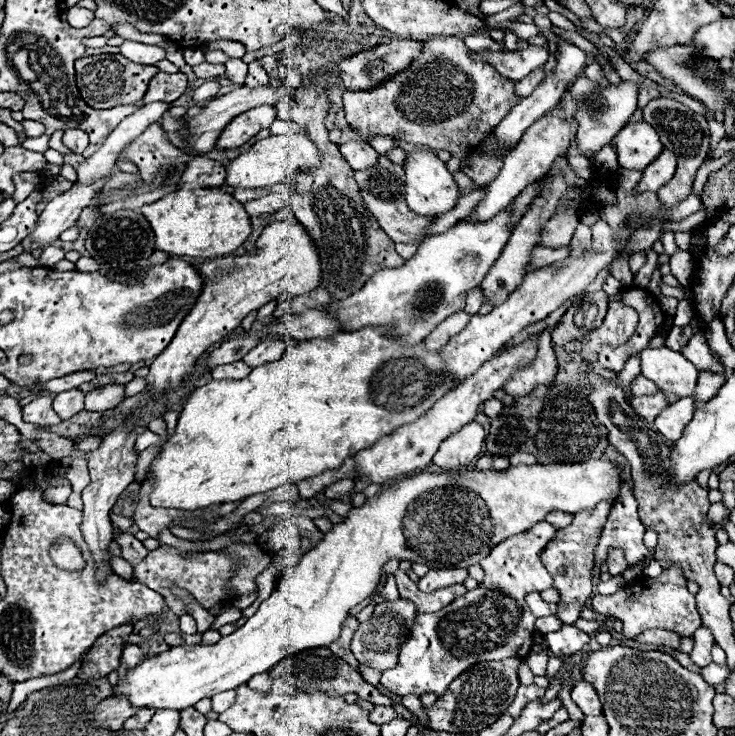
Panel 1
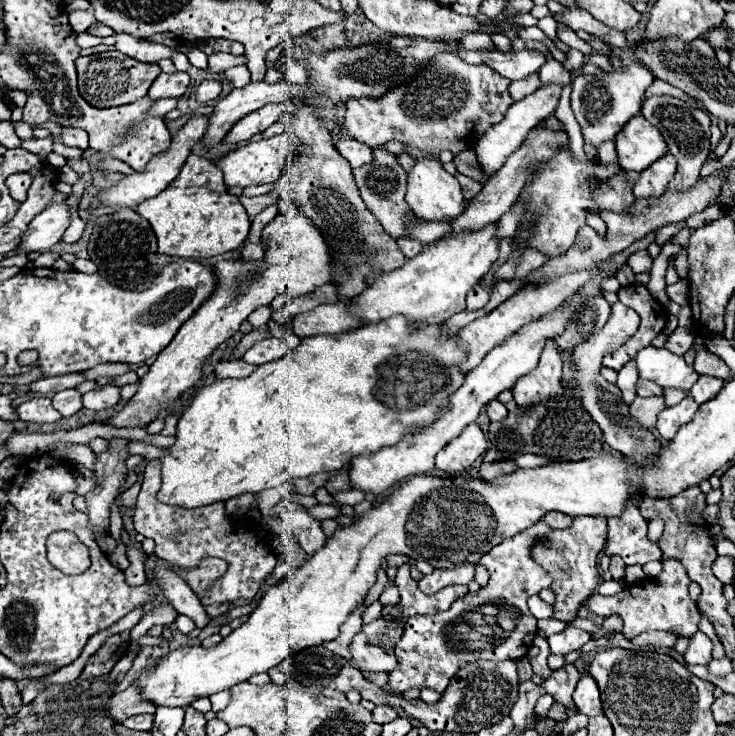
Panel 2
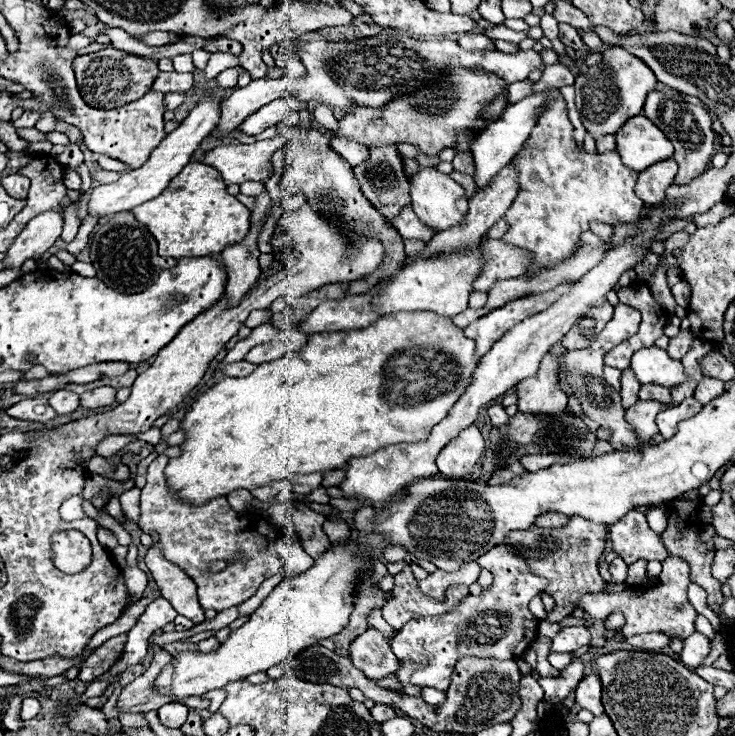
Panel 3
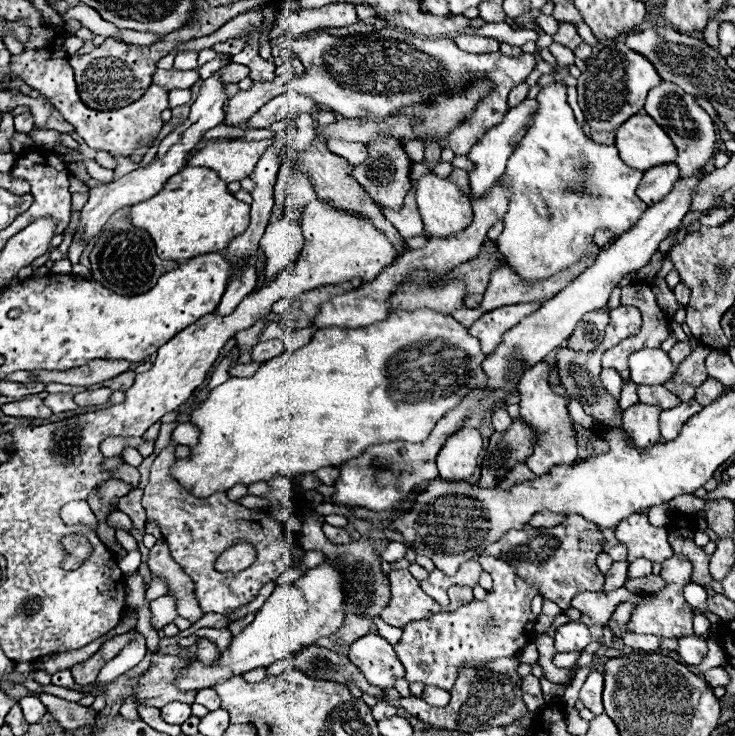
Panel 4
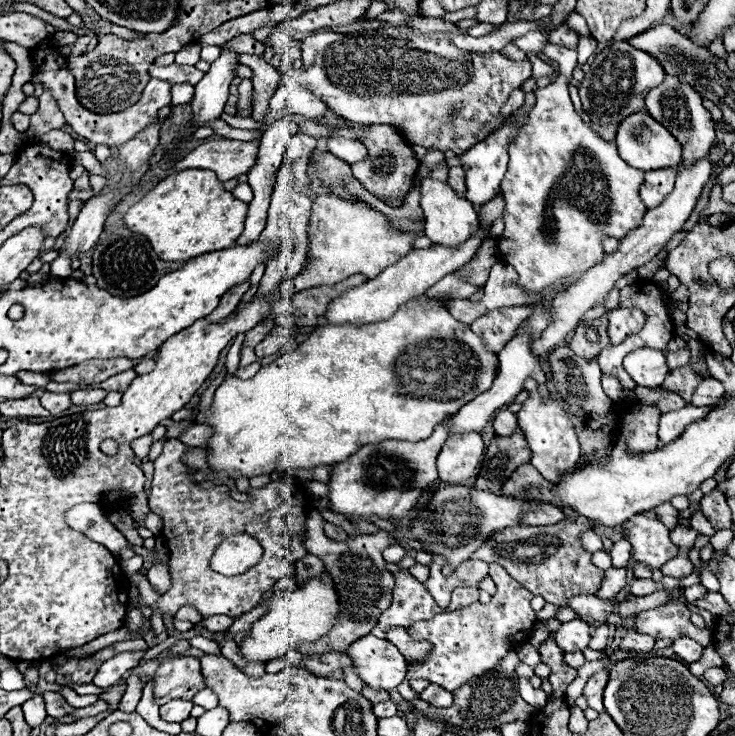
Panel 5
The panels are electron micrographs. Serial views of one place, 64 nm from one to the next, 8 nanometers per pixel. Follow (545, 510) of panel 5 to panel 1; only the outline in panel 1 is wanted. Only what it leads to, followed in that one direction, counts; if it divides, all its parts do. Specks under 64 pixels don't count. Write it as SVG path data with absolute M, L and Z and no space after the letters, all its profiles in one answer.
M556 510L556 512L550 512L550 514L546 516L546 522L550 522L552 526L558 526L558 530L562 530L562 528L570 526L570 522L572 522L572 514Z

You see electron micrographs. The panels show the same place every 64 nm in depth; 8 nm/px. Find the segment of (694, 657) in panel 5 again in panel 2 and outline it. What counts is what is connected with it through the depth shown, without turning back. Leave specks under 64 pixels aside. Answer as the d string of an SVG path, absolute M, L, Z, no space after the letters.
M696 632L694 636L690 636L690 646L688 646L686 654L684 654L684 660L686 660L686 664L706 666L712 660L710 652L712 652L710 638L704 632Z

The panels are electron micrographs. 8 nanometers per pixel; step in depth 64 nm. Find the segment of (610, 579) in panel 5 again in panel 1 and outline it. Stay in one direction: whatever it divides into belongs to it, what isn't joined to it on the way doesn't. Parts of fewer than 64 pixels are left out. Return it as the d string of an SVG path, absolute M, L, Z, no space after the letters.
M610 548L610 550L608 550L606 564L608 564L608 572L610 572L612 576L622 574L622 572L626 570L626 566L628 566L628 562L626 562L626 558L624 558L624 552L618 550L618 548Z

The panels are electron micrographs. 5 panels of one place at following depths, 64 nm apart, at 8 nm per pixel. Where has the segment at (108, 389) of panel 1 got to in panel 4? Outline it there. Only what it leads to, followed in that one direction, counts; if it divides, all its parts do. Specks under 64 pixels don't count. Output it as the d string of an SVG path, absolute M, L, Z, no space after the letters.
M98 388L98 390L86 390L86 392L80 392L74 396L74 402L78 406L100 406L100 404L106 404L110 400L114 390L110 388Z

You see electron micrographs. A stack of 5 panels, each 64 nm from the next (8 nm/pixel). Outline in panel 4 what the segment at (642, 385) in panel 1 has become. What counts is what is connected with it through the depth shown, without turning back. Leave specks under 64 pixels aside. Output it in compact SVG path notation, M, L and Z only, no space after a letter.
M638 386L638 396L640 396L640 402L658 404L666 410L680 404L680 400L670 390L666 390L664 386Z

